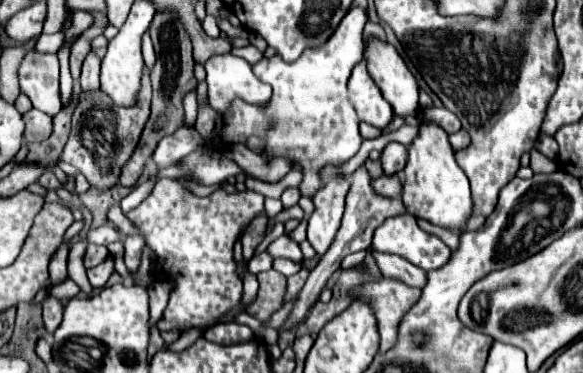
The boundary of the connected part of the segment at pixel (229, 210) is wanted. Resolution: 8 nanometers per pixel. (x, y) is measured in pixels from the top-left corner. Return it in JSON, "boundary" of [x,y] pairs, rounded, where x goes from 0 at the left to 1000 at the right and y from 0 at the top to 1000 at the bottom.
{"boundary":[[[274,480],[261,517],[220,571],[250,635],[250,657],[268,678],[271,748],[298,748],[302,775],[271,861],[271,882],[357,877],[367,861],[398,861],[412,834],[415,753],[405,732],[398,662],[415,619],[453,560],[453,528],[436,512],[388,517],[367,512],[357,528],[336,528],[312,507],[298,480]]]}

